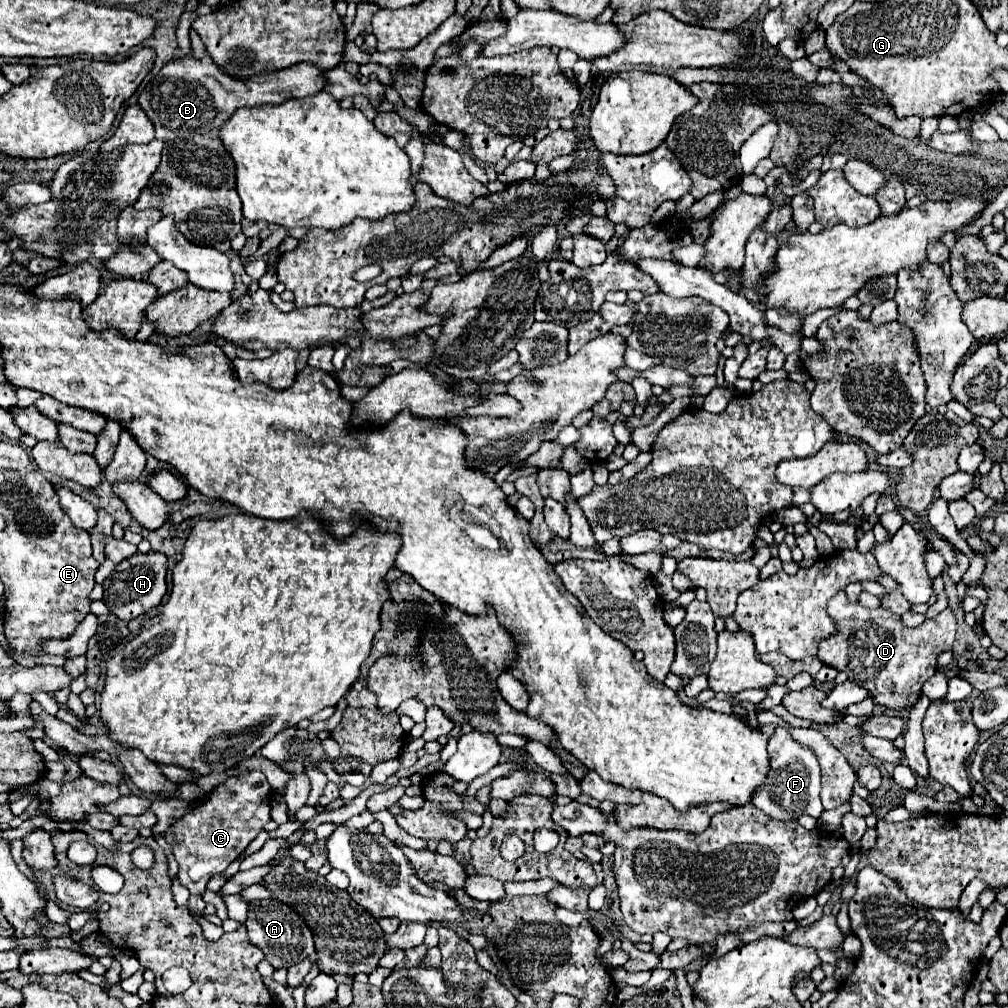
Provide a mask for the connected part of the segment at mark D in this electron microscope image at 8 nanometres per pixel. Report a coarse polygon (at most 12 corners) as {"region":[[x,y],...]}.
{"region":[[828,602],[818,658],[886,708],[910,708],[952,650],[944,608],[904,626],[888,608]]}

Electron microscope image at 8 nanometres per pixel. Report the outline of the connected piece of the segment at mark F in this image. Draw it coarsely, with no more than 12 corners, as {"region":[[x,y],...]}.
{"region":[[784,728],[752,804],[774,820],[820,818],[820,764]]}

